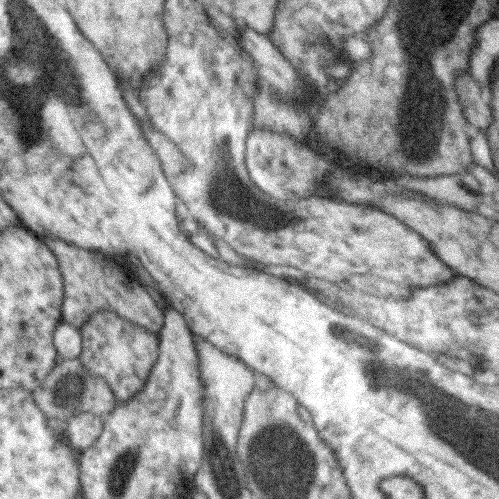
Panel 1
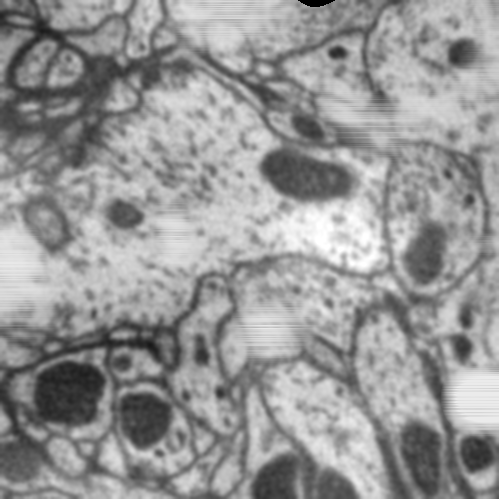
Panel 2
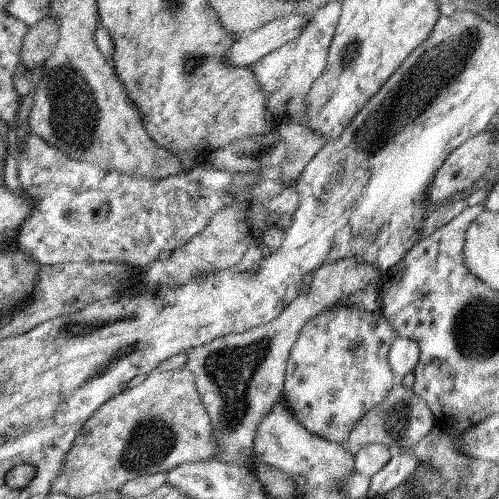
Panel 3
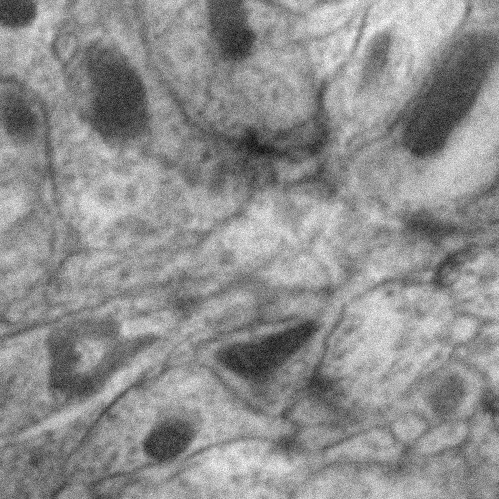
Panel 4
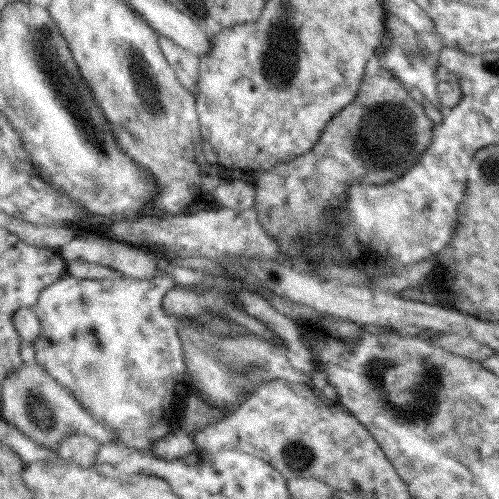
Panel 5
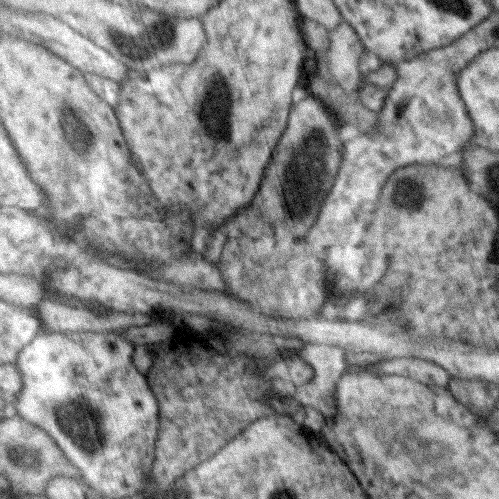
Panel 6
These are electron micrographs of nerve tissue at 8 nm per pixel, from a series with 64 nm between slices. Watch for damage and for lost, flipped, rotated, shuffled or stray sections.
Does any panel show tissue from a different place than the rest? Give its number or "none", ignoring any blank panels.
2

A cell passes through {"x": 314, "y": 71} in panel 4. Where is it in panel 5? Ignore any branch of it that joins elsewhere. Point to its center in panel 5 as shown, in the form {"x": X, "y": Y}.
{"x": 186, "y": 66}

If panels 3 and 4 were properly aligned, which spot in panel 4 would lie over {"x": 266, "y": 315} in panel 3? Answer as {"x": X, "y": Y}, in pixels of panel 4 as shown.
{"x": 306, "y": 303}

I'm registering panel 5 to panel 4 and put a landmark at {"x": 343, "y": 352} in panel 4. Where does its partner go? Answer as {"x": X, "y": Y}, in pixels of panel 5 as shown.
{"x": 157, "y": 345}

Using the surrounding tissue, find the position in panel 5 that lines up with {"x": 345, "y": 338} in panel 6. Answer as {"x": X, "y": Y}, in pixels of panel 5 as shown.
{"x": 377, "y": 314}

